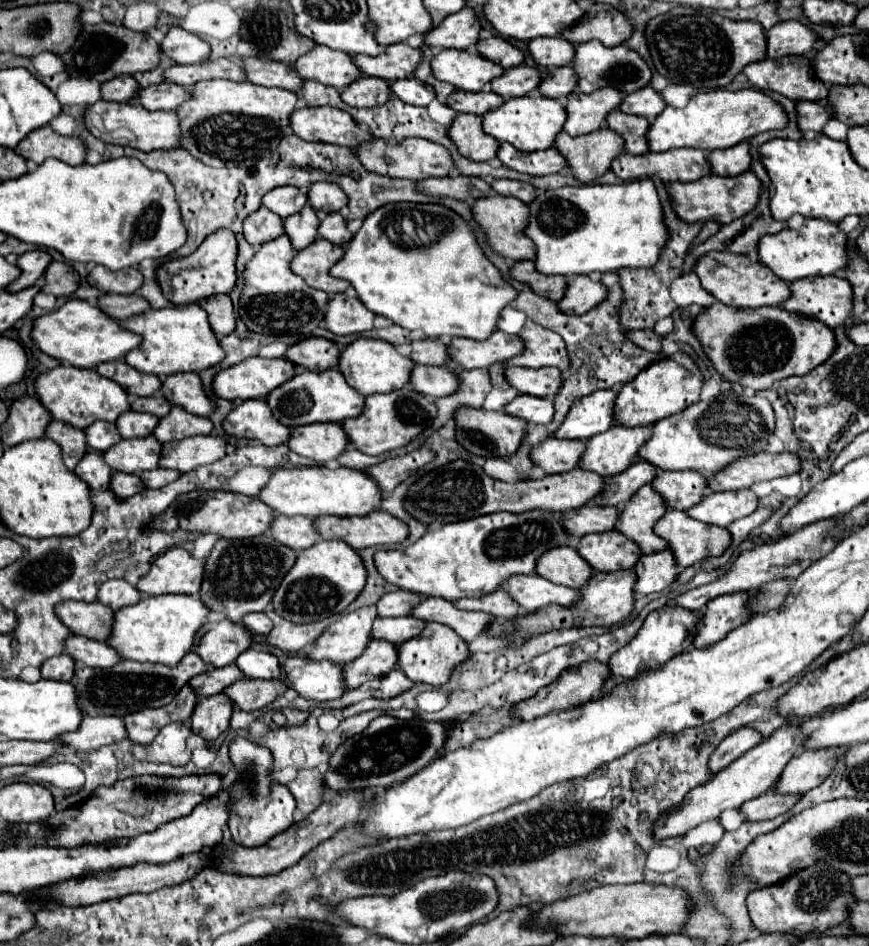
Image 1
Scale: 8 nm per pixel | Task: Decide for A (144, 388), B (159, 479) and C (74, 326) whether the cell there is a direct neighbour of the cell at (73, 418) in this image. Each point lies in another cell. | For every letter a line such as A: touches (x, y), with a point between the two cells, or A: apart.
A: touches (113, 381)
B: apart
C: touches (76, 366)

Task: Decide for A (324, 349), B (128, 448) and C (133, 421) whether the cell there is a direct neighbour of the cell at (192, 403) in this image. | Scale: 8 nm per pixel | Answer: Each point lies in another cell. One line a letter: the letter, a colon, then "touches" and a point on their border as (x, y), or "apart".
A: apart
B: apart
C: apart

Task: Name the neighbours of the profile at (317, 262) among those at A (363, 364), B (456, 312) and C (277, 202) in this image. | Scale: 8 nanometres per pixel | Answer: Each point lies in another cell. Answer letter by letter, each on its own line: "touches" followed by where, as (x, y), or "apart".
A: apart
B: touches (338, 277)
C: apart

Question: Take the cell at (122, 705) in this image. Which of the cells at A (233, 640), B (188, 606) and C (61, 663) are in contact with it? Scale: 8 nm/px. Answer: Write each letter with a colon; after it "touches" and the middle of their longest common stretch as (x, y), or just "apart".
A: touches (201, 659)
B: touches (157, 662)
C: touches (73, 673)

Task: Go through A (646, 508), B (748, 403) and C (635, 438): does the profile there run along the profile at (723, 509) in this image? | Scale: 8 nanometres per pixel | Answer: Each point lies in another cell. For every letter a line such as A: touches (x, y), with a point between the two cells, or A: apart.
A: apart
B: apart
C: apart

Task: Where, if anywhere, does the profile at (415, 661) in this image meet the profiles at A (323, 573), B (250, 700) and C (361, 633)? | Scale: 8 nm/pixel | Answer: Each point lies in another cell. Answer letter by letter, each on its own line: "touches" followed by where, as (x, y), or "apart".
A: apart
B: apart
C: apart

